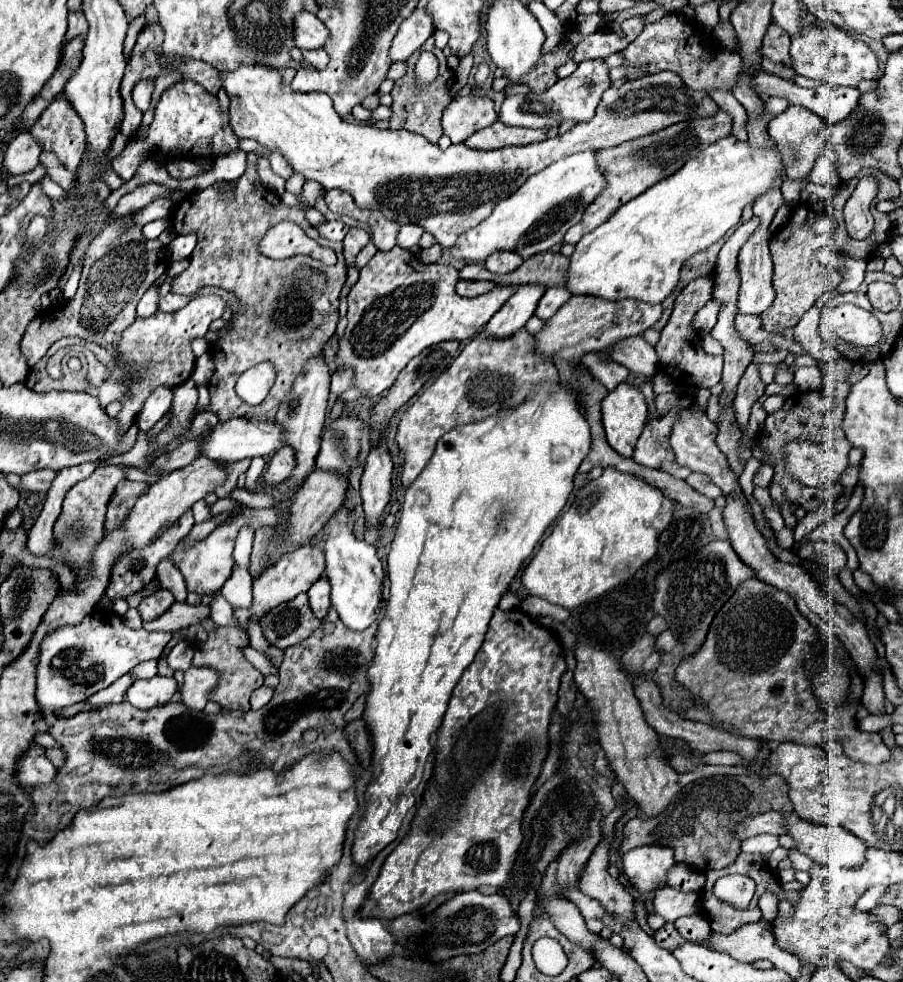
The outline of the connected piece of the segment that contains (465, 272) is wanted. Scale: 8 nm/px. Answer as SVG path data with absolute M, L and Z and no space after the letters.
M466 265L462 271L460 271L460 279L468 279L468 281L482 281L482 279L490 279L490 281L500 281L498 275L490 273L484 265Z

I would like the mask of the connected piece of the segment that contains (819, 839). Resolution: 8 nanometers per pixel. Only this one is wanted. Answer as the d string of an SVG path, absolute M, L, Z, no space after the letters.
M794 813L786 815L786 827L788 835L792 835L798 843L798 851L814 859L816 863L830 867L846 867L846 869L856 869L862 867L866 861L866 843L862 839L856 839L850 831L844 831L842 827L812 827L812 823L804 823L804 819L798 819Z

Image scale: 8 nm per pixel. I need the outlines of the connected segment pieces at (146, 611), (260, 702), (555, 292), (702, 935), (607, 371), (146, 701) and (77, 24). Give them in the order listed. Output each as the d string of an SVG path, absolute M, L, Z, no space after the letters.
M158 589L140 601L138 613L140 613L142 621L154 621L162 613L166 613L172 607L172 603L174 603L174 595L168 589Z
M268 685L258 687L258 689L252 693L252 699L250 699L252 709L260 709L260 707L264 707L264 705L272 699L272 695L274 695L274 687L268 687Z
M548 287L546 293L542 295L542 299L538 301L536 315L544 321L550 319L562 307L562 303L566 303L570 297L572 297L572 293L566 291L566 287Z
M690 915L690 917L680 917L676 919L676 929L680 935L684 935L686 941L704 941L710 935L710 925L708 919L702 915Z
M586 353L580 361L600 383L604 383L608 391L628 377L628 369L624 365L606 359L606 355L602 353Z
M152 677L138 679L126 693L126 699L138 709L152 709L166 705L178 693L178 683L174 677Z
M82 11L70 13L70 17L68 17L68 41L76 35L86 35L86 31L88 31L88 23L84 19L84 13Z

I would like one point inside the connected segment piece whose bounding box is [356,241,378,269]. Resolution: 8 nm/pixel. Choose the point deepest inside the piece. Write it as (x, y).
(367, 253)

